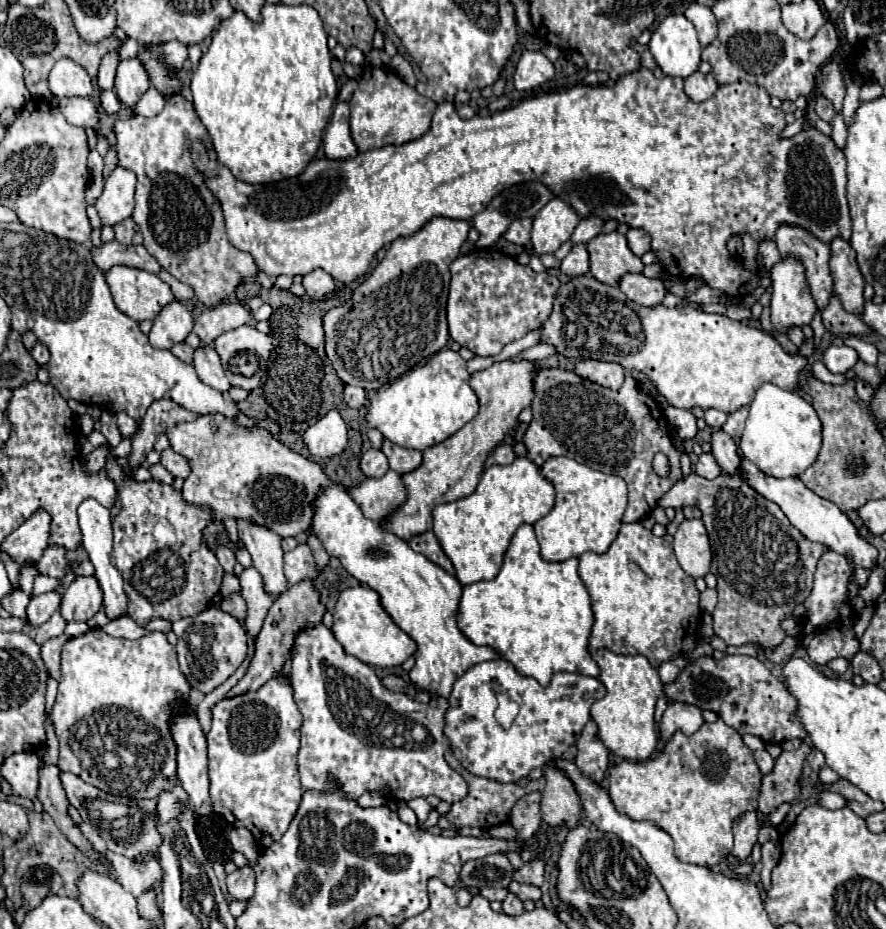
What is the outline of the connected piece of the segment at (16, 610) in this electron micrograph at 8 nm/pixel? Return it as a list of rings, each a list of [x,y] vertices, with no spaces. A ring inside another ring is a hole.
[[[13,589],[11,595],[7,595],[5,599],[1,599],[3,607],[5,607],[13,617],[19,617],[19,619],[25,619],[25,617],[27,617],[25,609],[27,609],[29,601],[31,601],[31,599],[29,599],[21,589]]]

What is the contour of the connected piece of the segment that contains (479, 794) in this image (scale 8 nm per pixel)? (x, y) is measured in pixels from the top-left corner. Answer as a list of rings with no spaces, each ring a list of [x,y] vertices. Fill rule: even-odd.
[[[451,749],[445,753],[445,761],[447,761],[453,769],[457,769],[457,771],[467,779],[467,783],[469,783],[469,793],[467,793],[467,797],[461,799],[459,803],[453,803],[453,805],[451,805],[451,811],[445,813],[445,817],[447,817],[447,821],[449,821],[451,825],[467,825],[467,827],[479,827],[479,829],[489,831],[491,827],[509,821],[509,815],[511,815],[513,805],[515,805],[521,797],[525,797],[527,793],[533,793],[533,791],[543,791],[543,787],[545,787],[545,779],[543,779],[543,777],[529,781],[527,787],[519,787],[519,785],[515,785],[515,783],[499,783],[499,781],[495,781],[495,779],[483,779],[483,777],[477,777],[477,775],[471,775],[471,773],[469,773],[467,769],[463,769],[461,763],[453,757],[453,751],[451,751]]]

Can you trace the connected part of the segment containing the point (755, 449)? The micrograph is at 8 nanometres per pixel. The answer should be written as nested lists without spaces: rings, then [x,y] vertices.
[[[765,383],[757,389],[749,405],[747,425],[739,443],[745,459],[755,463],[765,475],[771,477],[799,477],[811,463],[815,463],[821,447],[821,421],[811,403],[799,393]]]

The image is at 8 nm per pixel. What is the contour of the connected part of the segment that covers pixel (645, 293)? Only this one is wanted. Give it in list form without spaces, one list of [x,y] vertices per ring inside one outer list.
[[[627,273],[625,277],[621,277],[619,287],[631,301],[635,301],[643,307],[661,305],[663,297],[667,295],[661,279],[649,279],[641,273],[639,275],[637,273]]]

